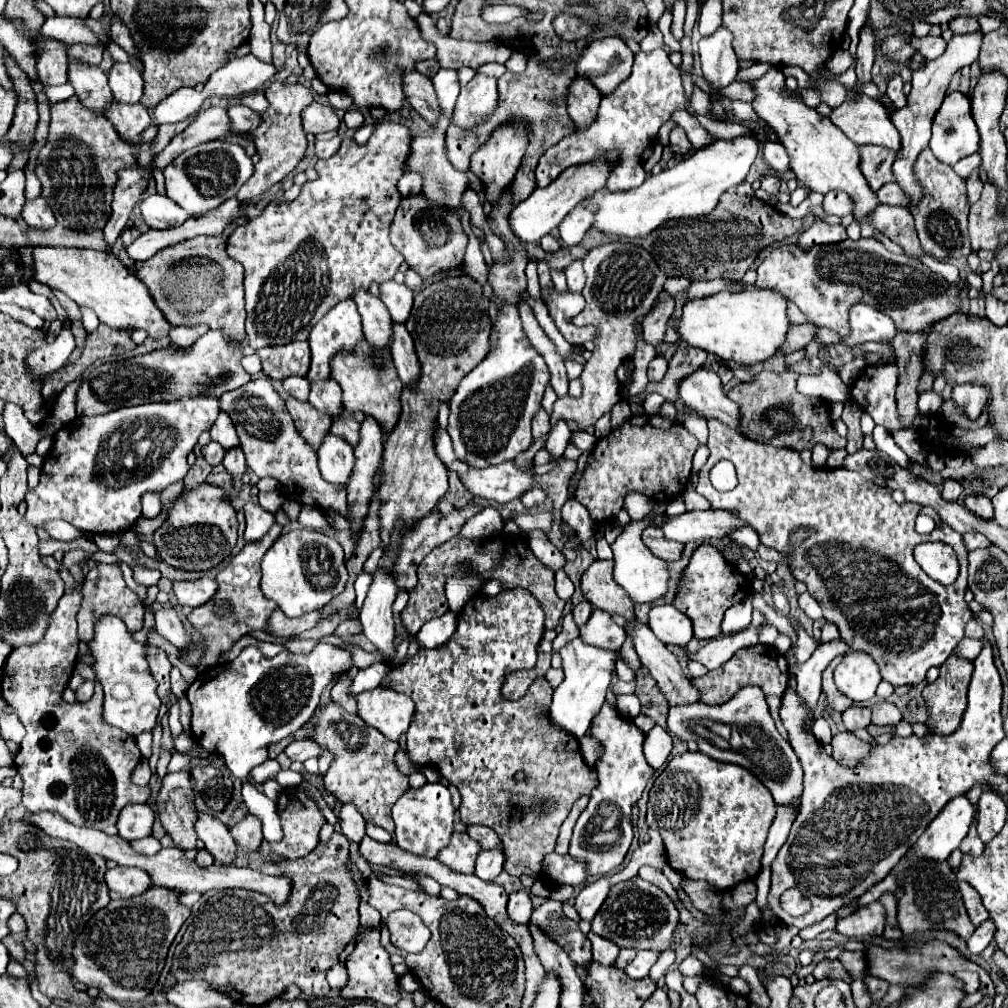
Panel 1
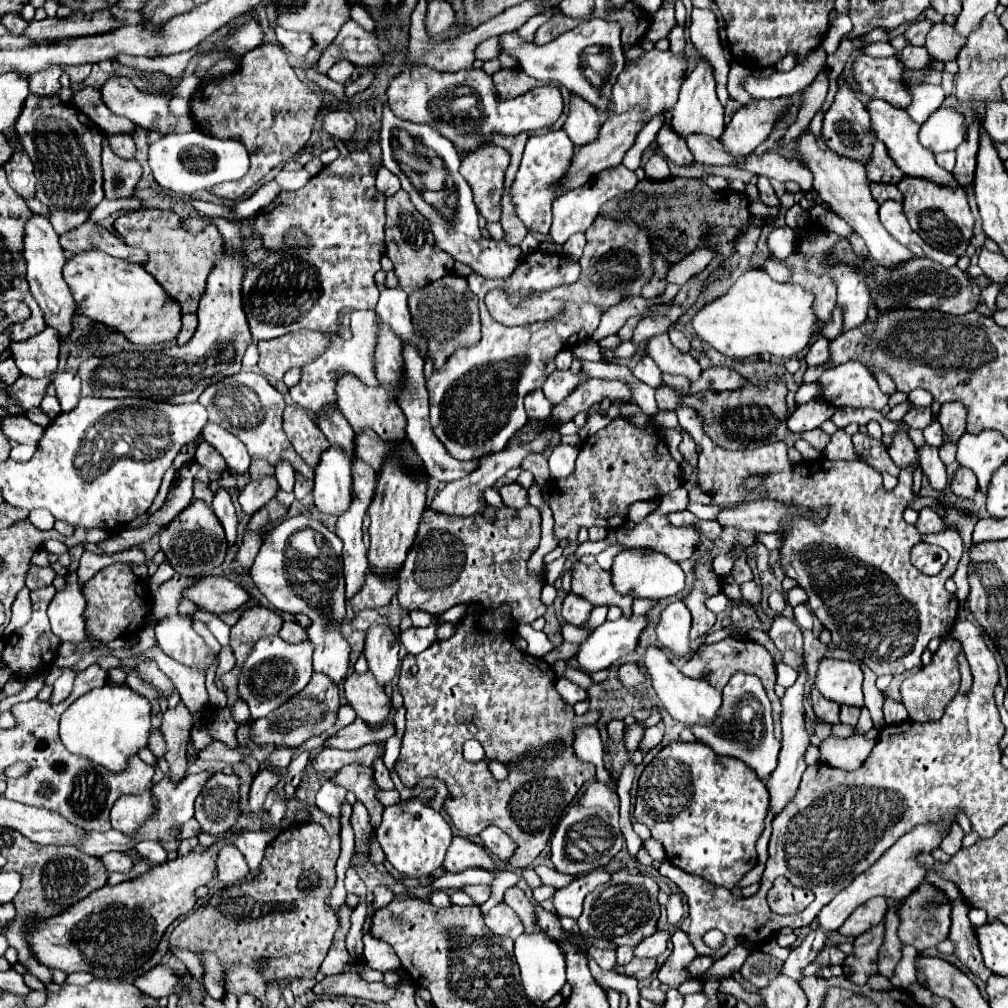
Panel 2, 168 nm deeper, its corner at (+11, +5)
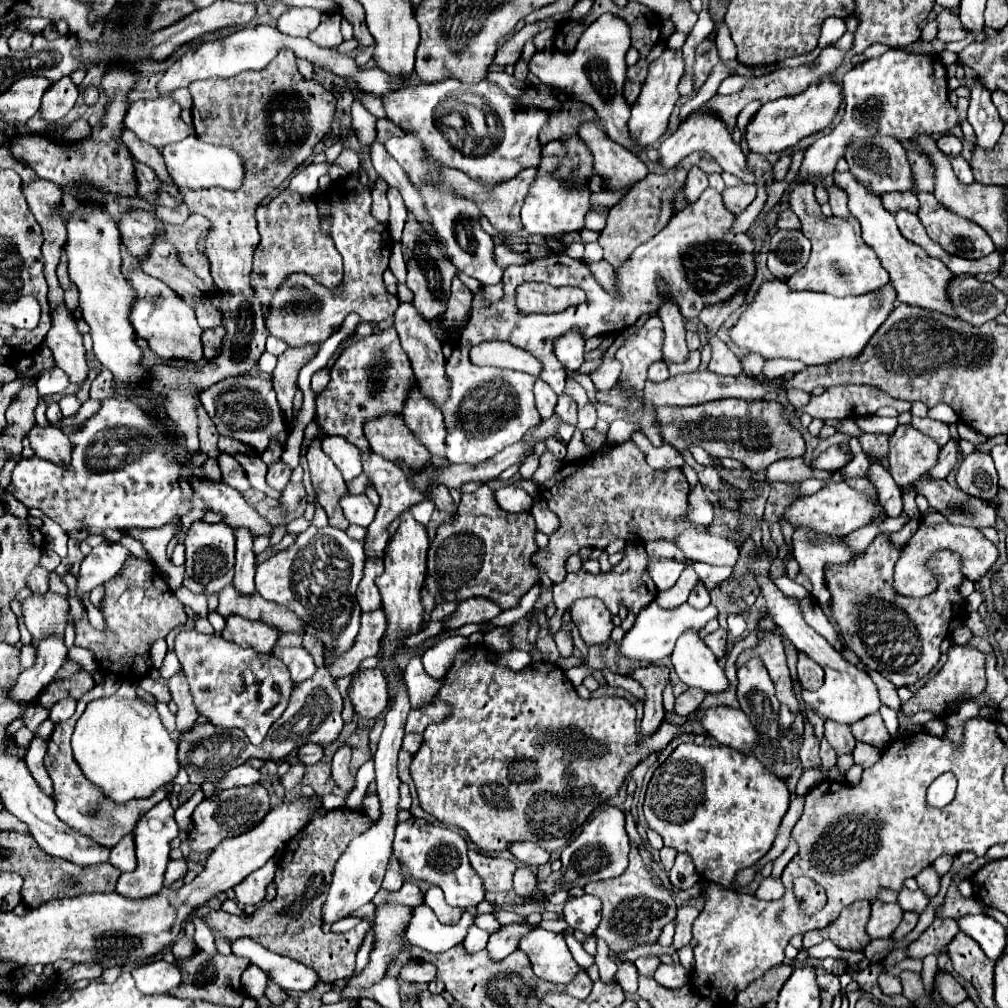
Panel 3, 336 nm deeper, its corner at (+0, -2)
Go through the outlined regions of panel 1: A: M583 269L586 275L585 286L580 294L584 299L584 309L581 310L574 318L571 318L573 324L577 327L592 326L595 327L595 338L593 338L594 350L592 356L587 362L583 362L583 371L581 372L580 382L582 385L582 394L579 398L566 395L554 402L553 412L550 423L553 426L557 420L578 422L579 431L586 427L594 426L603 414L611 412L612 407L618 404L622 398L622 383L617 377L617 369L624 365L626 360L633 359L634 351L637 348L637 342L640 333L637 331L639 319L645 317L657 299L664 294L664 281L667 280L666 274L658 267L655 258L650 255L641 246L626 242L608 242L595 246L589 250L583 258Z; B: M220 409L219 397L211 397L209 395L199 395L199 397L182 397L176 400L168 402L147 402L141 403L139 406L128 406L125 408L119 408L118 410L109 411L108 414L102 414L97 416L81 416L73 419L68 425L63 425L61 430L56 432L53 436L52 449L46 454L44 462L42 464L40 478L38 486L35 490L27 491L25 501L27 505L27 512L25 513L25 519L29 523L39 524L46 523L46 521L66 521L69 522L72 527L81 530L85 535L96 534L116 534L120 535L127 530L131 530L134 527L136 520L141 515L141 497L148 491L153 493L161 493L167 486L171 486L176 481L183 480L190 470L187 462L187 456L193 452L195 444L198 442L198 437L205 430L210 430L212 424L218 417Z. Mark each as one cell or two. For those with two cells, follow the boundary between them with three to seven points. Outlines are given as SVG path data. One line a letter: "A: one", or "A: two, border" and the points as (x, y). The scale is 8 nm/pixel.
A: one
B: one

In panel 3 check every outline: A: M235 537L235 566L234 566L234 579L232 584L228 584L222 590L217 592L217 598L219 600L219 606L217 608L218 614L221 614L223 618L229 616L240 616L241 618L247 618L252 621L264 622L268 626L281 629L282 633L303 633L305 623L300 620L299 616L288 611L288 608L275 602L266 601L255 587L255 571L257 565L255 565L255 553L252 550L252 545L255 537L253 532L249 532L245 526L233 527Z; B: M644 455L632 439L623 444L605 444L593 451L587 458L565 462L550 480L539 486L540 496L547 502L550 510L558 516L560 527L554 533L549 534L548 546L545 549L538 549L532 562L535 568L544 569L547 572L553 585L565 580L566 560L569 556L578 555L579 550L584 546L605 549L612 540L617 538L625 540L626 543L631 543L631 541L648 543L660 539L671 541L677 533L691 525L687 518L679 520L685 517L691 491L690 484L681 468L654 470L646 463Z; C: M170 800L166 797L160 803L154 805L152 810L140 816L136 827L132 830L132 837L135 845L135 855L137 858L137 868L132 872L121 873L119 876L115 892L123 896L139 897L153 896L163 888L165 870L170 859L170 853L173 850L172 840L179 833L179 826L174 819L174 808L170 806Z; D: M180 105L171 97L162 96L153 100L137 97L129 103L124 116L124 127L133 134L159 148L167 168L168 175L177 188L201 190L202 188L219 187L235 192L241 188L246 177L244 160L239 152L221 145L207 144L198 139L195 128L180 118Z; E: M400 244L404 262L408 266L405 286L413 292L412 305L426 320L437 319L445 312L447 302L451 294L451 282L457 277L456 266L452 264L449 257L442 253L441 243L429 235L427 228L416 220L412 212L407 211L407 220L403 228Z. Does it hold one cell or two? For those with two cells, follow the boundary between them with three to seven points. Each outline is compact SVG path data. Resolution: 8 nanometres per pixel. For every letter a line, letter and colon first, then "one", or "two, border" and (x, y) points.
A: two, border (233, 584), (238, 591), (245, 594), (249, 594), (253, 590), (255, 591)
B: one
C: one
D: two, border (193, 134), (178, 142), (168, 143), (160, 150)
E: one

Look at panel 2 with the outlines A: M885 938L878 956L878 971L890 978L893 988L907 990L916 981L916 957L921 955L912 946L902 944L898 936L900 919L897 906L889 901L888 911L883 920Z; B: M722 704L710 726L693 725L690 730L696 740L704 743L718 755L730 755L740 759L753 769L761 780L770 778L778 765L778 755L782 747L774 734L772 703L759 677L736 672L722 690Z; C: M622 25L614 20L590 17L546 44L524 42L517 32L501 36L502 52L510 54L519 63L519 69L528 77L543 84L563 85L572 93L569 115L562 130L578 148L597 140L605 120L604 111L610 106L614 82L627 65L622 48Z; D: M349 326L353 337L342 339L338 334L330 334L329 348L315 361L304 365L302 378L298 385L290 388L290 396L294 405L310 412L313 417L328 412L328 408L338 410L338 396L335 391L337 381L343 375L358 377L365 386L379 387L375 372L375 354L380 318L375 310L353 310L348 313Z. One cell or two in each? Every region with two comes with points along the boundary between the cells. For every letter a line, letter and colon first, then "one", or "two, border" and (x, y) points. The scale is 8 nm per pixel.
A: two, border (902, 944), (900, 949), (901, 957), (895, 965), (893, 974), (889, 977)
B: one
C: two, border (572, 95), (576, 94), (587, 100), (602, 113)
D: one

